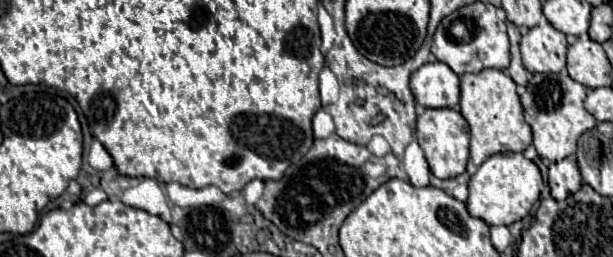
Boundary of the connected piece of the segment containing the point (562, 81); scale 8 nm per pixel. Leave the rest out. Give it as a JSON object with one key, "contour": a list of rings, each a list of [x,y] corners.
{"contour":[[[567,70],[557,74],[533,74],[521,104],[525,108],[525,122],[533,130],[533,144],[537,154],[545,160],[563,160],[577,150],[577,140],[583,132],[597,126],[597,120],[583,108],[587,88],[575,82]]]}

